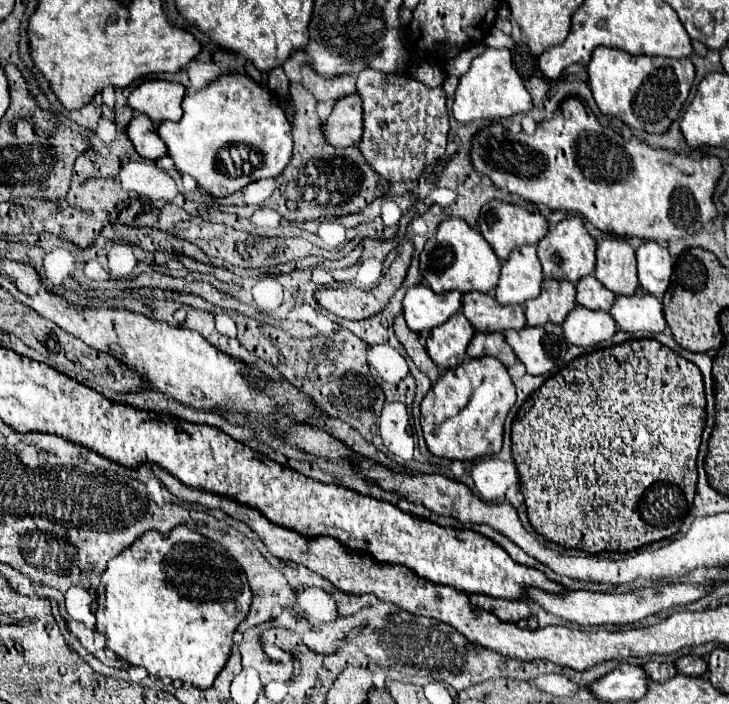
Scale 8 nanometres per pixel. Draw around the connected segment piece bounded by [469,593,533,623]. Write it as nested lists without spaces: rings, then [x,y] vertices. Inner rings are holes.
[[[469,595],[471,603],[491,611],[493,615],[497,615],[501,621],[509,621],[509,623],[517,623],[521,619],[529,619],[533,615],[531,607],[525,601],[509,601],[509,599],[495,599],[495,597],[487,597],[487,595]]]

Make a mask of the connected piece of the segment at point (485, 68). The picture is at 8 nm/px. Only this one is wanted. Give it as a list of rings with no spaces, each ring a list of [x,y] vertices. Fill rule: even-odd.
[[[487,49],[483,55],[475,57],[471,69],[459,79],[459,87],[453,101],[453,117],[459,123],[469,123],[477,119],[499,121],[519,113],[529,113],[531,109],[531,95],[511,63],[509,49]]]

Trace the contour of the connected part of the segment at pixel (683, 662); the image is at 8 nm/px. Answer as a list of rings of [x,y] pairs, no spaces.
[[[683,655],[675,661],[675,669],[681,675],[689,675],[689,677],[701,677],[707,671],[707,665],[701,657],[697,655]]]

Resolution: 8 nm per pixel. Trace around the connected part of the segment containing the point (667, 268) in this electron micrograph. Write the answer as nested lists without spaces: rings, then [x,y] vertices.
[[[643,241],[643,245],[637,249],[637,271],[639,285],[661,299],[671,283],[673,273],[673,261],[667,247],[655,241]]]

